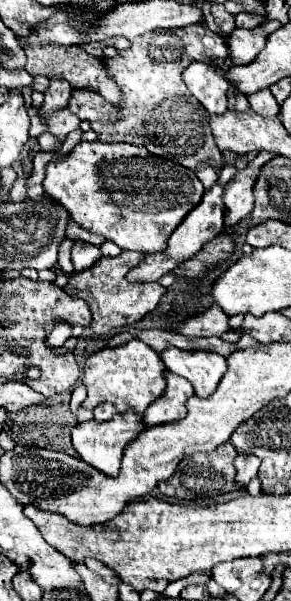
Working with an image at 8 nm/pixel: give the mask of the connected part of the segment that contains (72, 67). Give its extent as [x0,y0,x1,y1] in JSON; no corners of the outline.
[23,43,121,105]

